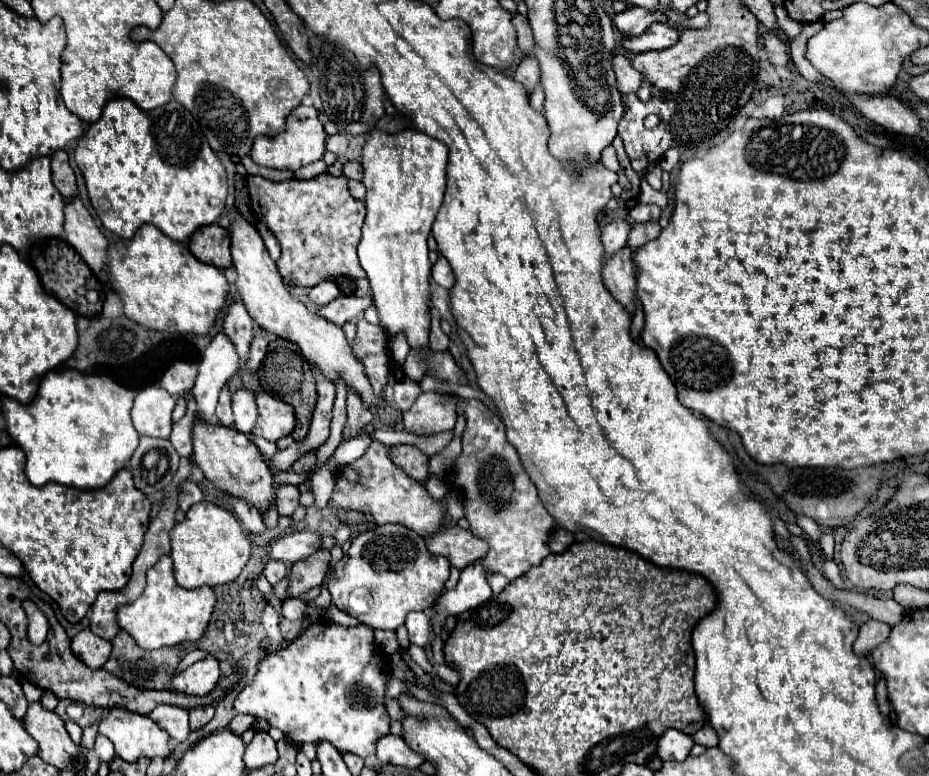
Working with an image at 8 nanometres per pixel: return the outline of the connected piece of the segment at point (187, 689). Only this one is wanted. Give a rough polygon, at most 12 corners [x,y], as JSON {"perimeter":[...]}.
{"perimeter":[[197,661],[175,675],[171,689],[207,695],[215,689],[219,661]]}

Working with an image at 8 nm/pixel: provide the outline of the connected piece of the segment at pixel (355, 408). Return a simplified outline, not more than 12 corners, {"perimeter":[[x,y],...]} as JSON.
{"perimeter":[[347,393],[341,441],[357,437],[373,421],[355,393]]}

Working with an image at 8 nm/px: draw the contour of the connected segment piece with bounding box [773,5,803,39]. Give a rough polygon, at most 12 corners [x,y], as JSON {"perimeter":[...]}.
{"perimeter":[[775,5],[777,21],[789,39],[797,37],[803,23],[793,21],[783,5]]}

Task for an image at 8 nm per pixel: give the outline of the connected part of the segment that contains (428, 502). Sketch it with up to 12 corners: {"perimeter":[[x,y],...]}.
{"perimeter":[[373,441],[357,465],[359,483],[341,475],[333,507],[435,533],[441,501]]}

